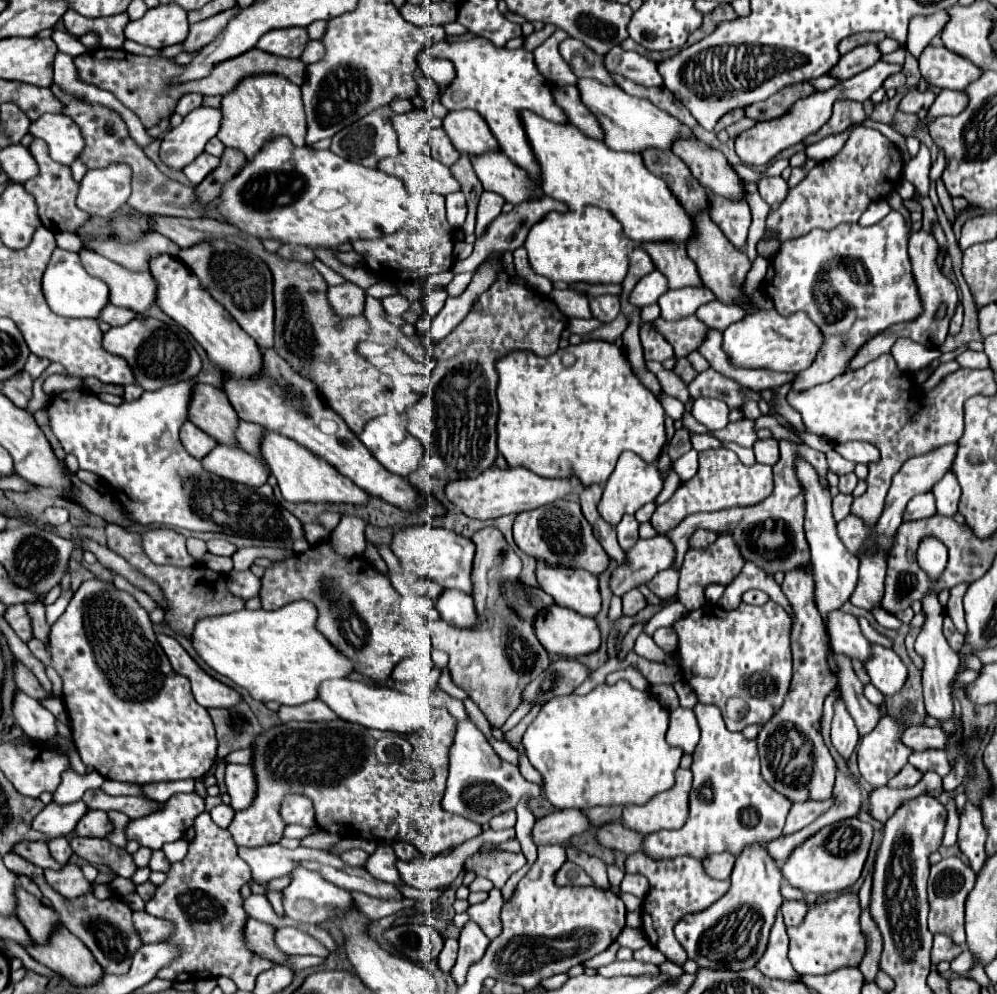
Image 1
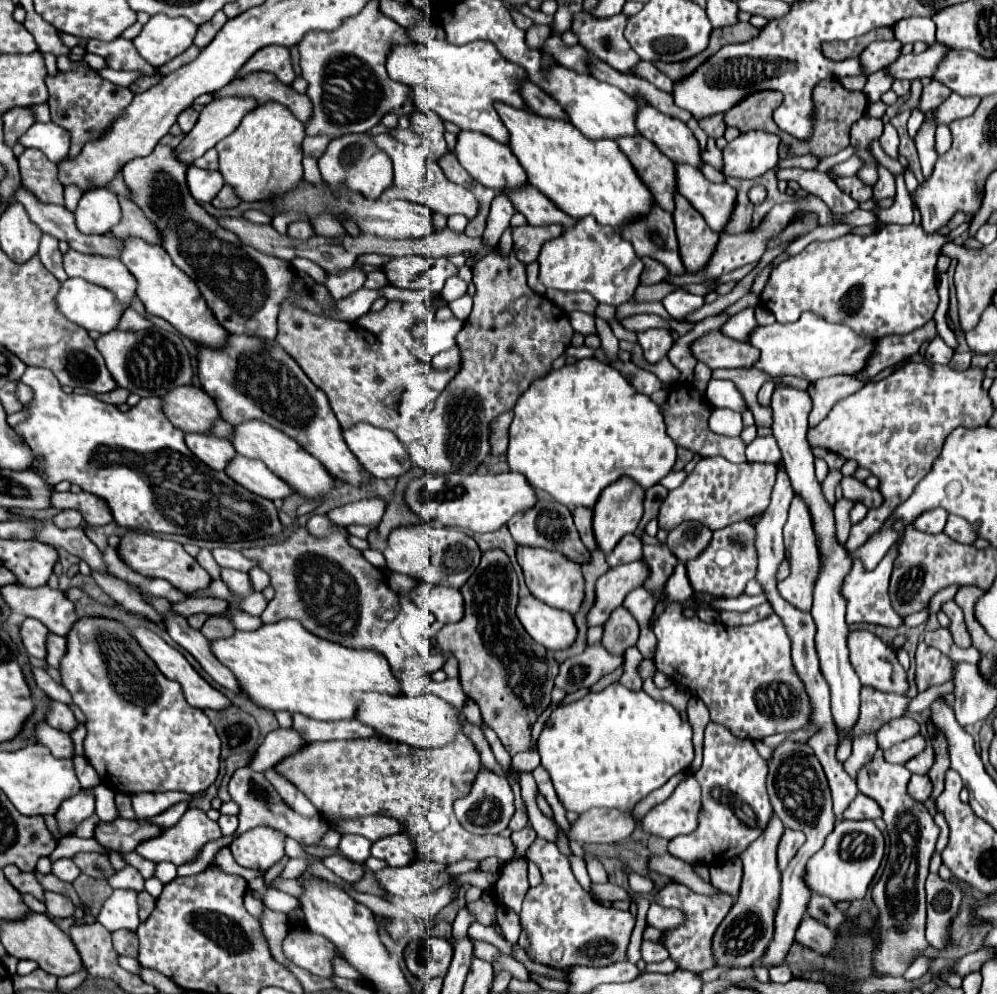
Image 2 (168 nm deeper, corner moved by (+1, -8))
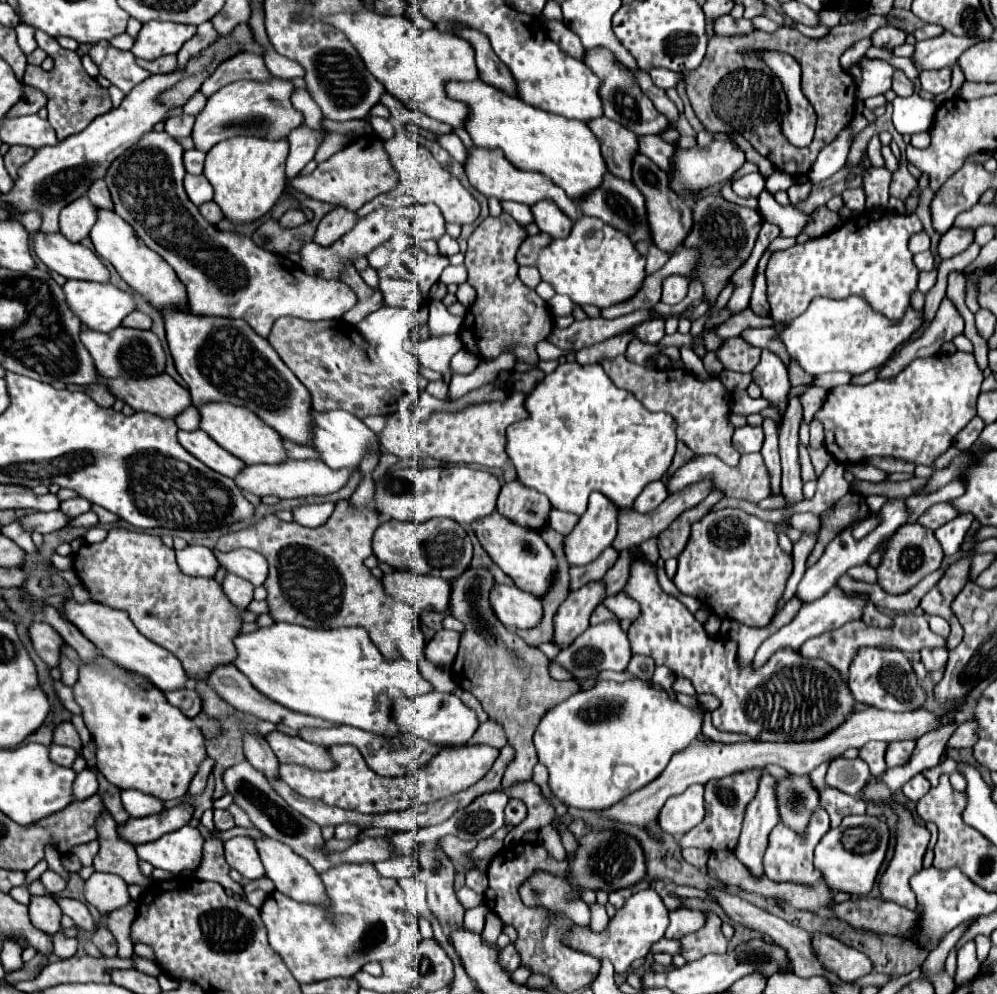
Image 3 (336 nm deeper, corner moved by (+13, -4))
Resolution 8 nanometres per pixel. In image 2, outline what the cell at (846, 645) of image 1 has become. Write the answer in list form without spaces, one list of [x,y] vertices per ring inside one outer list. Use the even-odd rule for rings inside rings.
[[[850,631],[848,649],[850,663],[862,685],[882,693],[896,693],[906,697],[910,687],[908,677],[890,645],[880,641],[870,631]]]

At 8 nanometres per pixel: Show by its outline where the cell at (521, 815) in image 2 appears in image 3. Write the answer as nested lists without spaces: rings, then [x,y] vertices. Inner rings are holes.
[[[510,799],[506,805],[506,825],[516,827],[526,817],[526,807],[518,799]]]

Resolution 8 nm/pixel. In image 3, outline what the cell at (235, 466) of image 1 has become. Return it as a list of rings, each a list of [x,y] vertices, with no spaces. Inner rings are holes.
[[[306,459],[306,461],[286,461],[282,465],[244,465],[244,469],[234,477],[236,485],[242,491],[254,493],[258,497],[264,495],[276,495],[280,499],[290,499],[290,497],[306,497],[306,495],[328,495],[338,491],[350,477],[352,471],[340,469],[334,471],[326,467],[322,461]]]

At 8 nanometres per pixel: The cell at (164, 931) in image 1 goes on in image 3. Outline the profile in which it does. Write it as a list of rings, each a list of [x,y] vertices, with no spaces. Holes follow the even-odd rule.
[[[100,925],[100,927],[96,929],[96,933],[94,933],[94,937],[92,937],[92,943],[94,943],[106,957],[114,957],[116,951],[118,951],[118,945],[116,945],[114,935],[112,935],[110,929],[104,927],[104,925]]]

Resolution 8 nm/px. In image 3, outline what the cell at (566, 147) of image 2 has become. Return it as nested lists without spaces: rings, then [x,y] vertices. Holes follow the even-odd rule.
[[[484,81],[448,83],[446,93],[470,107],[472,117],[466,121],[466,131],[476,145],[488,149],[498,147],[514,167],[544,173],[576,203],[592,193],[592,189],[598,189],[608,173],[608,165],[604,165],[600,153],[600,143],[584,121],[568,121],[566,117],[532,109],[532,105],[524,105],[524,101],[506,95]]]

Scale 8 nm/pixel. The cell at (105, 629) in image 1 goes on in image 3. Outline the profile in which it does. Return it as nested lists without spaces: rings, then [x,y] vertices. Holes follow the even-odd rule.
[[[98,651],[96,665],[80,661],[80,681],[72,691],[96,745],[96,767],[112,785],[136,789],[162,801],[186,793],[200,763],[206,759],[206,739],[194,721],[170,705],[152,681],[122,669]]]

